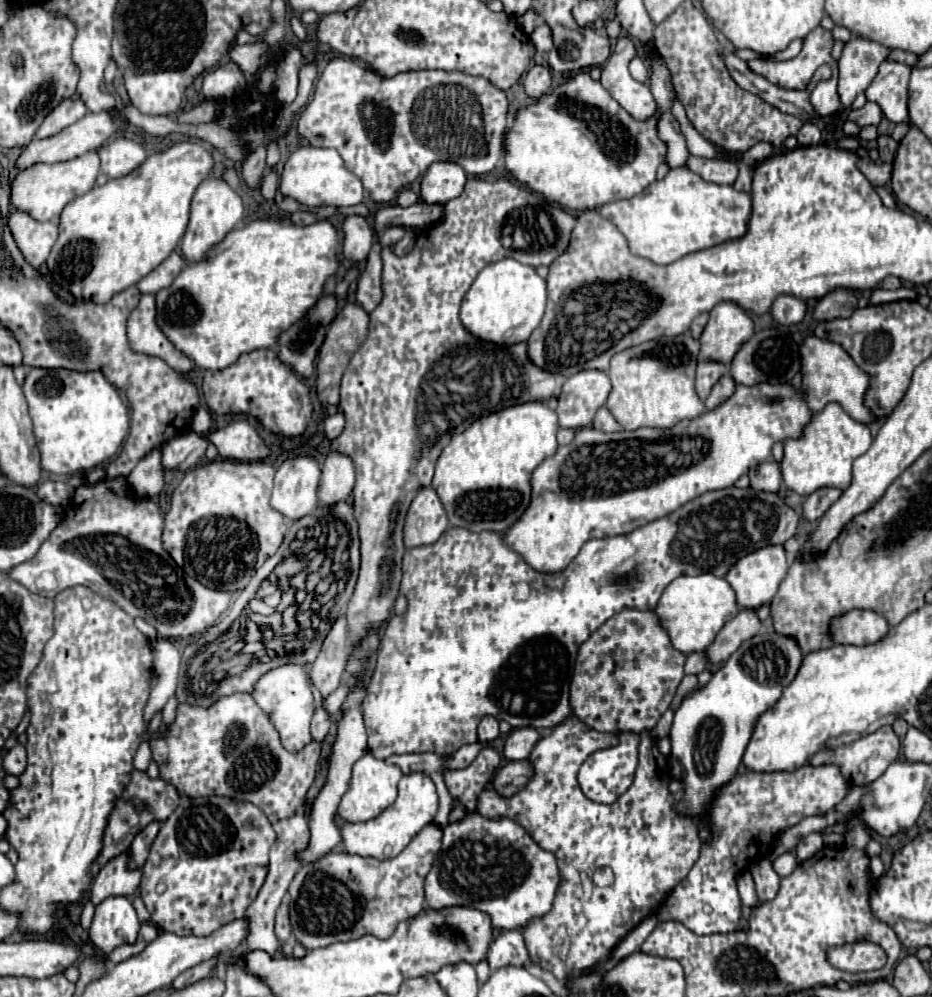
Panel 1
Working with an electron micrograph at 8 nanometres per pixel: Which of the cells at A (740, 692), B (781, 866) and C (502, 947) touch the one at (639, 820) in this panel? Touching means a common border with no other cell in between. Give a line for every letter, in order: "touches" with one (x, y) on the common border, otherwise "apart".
A: touches (682, 813)
B: apart
C: touches (525, 945)

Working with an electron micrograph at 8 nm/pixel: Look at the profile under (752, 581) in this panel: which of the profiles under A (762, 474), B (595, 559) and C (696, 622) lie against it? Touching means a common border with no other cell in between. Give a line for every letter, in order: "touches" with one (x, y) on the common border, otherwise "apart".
A: apart
B: touches (749, 553)
C: touches (733, 591)

